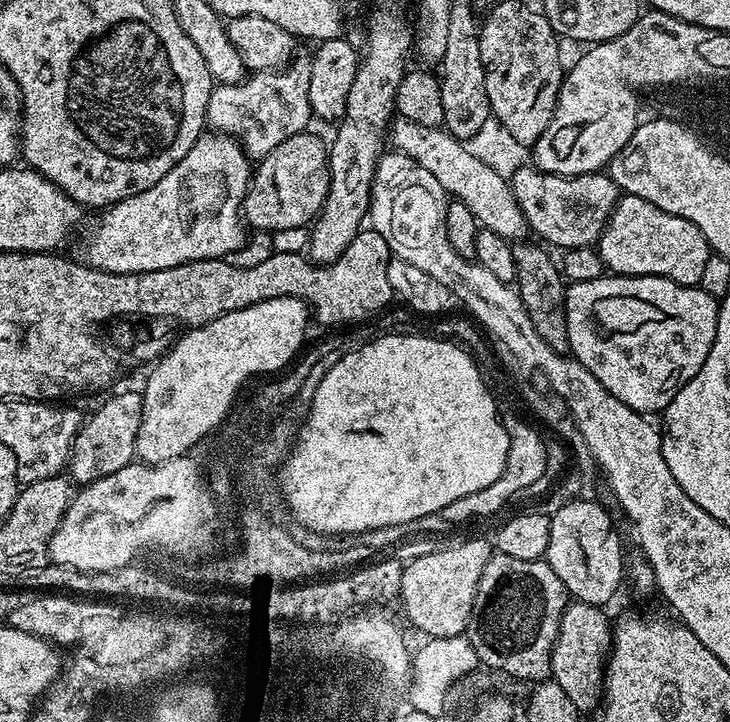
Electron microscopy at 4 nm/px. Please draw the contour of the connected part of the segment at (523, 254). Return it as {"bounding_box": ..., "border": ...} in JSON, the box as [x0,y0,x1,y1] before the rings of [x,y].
{"bounding_box":[512,241,569,351],"border":[[[517,241],[512,247],[516,268],[516,289],[531,316],[534,328],[543,341],[556,351],[565,351],[569,344],[569,332],[566,326],[565,294],[567,285],[559,268],[552,260],[551,251],[541,243]]]}

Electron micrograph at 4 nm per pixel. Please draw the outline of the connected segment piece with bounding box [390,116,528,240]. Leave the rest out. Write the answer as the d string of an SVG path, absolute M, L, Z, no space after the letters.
M398 116L390 126L390 142L397 151L406 153L426 167L447 194L459 203L470 206L471 213L481 227L501 234L507 240L519 239L525 235L524 232L527 233L525 216L514 198L509 179L500 176L491 166L468 152L465 143L450 135L447 129L422 126L421 123Z

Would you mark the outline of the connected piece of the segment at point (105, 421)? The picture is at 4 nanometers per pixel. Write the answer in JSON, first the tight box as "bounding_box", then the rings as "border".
{"bounding_box":[70,391,143,485],"border":[[[139,391],[120,392],[110,397],[89,420],[87,417],[81,423],[70,457],[70,476],[77,485],[93,484],[98,478],[106,478],[106,474],[114,474],[114,470],[122,470],[122,466],[133,463],[143,401]]]}

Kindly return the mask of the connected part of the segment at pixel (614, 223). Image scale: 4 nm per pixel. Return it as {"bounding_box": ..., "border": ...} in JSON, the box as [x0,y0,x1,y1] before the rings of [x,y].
{"bounding_box":[598,195,710,285],"border":[[[621,195],[598,241],[605,269],[618,276],[664,276],[679,284],[699,285],[710,249],[702,230],[681,216],[654,206],[646,198]]]}

